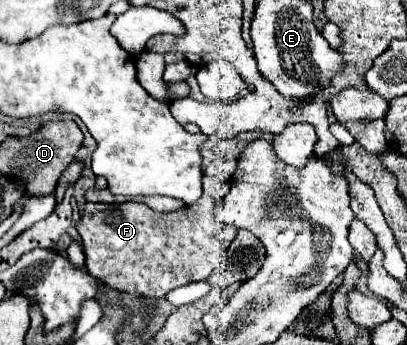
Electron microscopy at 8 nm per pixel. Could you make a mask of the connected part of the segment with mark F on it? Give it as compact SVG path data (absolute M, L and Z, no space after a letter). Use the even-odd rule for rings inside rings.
M205 175L203 197L199 197L193 205L185 205L183 209L173 213L157 213L143 203L85 203L83 217L77 223L77 231L83 239L89 273L119 291L147 297L151 299L151 303L159 297L165 297L165 293L175 287L207 279L225 261L227 247L235 239L237 231L235 227L229 227L219 219L219 203L227 193L227 179Z

